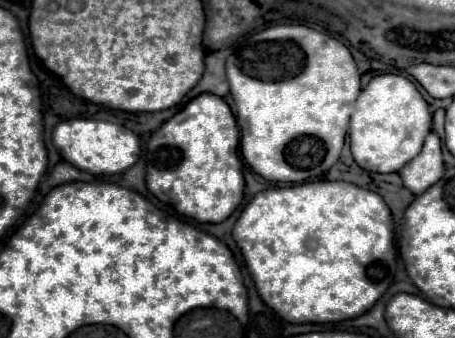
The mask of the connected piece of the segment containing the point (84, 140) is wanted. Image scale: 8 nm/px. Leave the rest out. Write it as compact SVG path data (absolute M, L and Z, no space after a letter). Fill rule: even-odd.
M66 119L54 127L52 141L54 141L54 147L60 151L60 155L68 163L92 175L122 173L128 167L132 167L140 155L138 137L130 129L110 121L98 121L98 119Z

